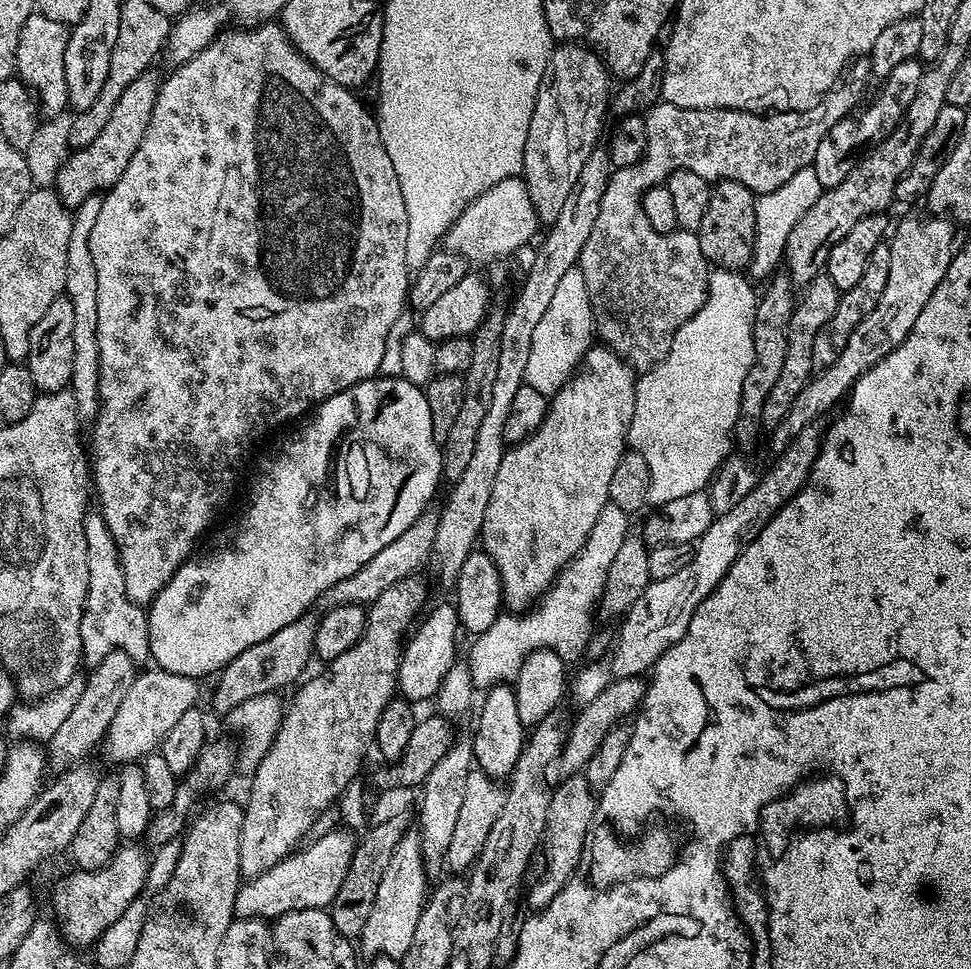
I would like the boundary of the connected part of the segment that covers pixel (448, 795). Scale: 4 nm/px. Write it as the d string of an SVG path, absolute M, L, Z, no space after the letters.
M457 739L452 749L430 770L422 785L424 797L420 800L420 845L424 855L424 866L429 877L441 875L440 867L445 867L445 856L450 848L450 838L453 837L454 826L457 825L458 810L461 809L462 798L466 794L466 778L473 771L474 757L472 755L471 739Z

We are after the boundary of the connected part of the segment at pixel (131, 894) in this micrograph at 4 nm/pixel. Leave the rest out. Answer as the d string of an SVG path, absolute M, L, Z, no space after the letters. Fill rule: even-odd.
M128 842L116 849L116 854L105 868L99 868L93 872L81 872L72 870L72 873L61 882L56 888L56 893L52 896L52 908L56 911L55 919L58 927L67 943L77 949L95 945L96 939L106 930L106 926L114 926L118 918L145 891L148 882L148 864L150 861L149 853L143 852L139 848L139 843Z

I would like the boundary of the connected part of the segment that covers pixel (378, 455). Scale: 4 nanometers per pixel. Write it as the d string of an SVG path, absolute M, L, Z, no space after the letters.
M377 374L372 379L358 382L354 387L342 390L315 405L304 422L301 428L294 429L289 436L282 437L277 444L270 445L261 454L260 461L252 472L252 481L248 484L248 505L241 510L232 533L217 548L185 560L184 565L174 574L174 578L170 578L170 582L166 582L166 586L152 600L147 609L148 650L151 659L153 661L156 659L154 664L157 669L195 678L203 678L207 672L219 673L247 647L270 638L282 627L289 626L298 617L305 615L310 609L308 607L312 603L315 605L328 588L334 586L340 579L354 575L364 563L377 554L378 550L390 545L394 538L398 538L431 505L428 503L431 502L436 487L442 484L442 448L434 438L434 430L430 426L430 406L426 402L421 385L412 384L401 375Z

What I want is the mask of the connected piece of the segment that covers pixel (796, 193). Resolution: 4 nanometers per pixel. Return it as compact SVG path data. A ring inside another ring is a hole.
M811 166L798 170L790 182L782 182L778 190L762 192L756 196L756 241L752 251L750 272L753 277L764 276L768 278L777 271L778 265L784 257L786 238L790 236L790 230L794 230L798 218L818 202L818 198L824 193L822 182L818 182L818 174L814 174Z

